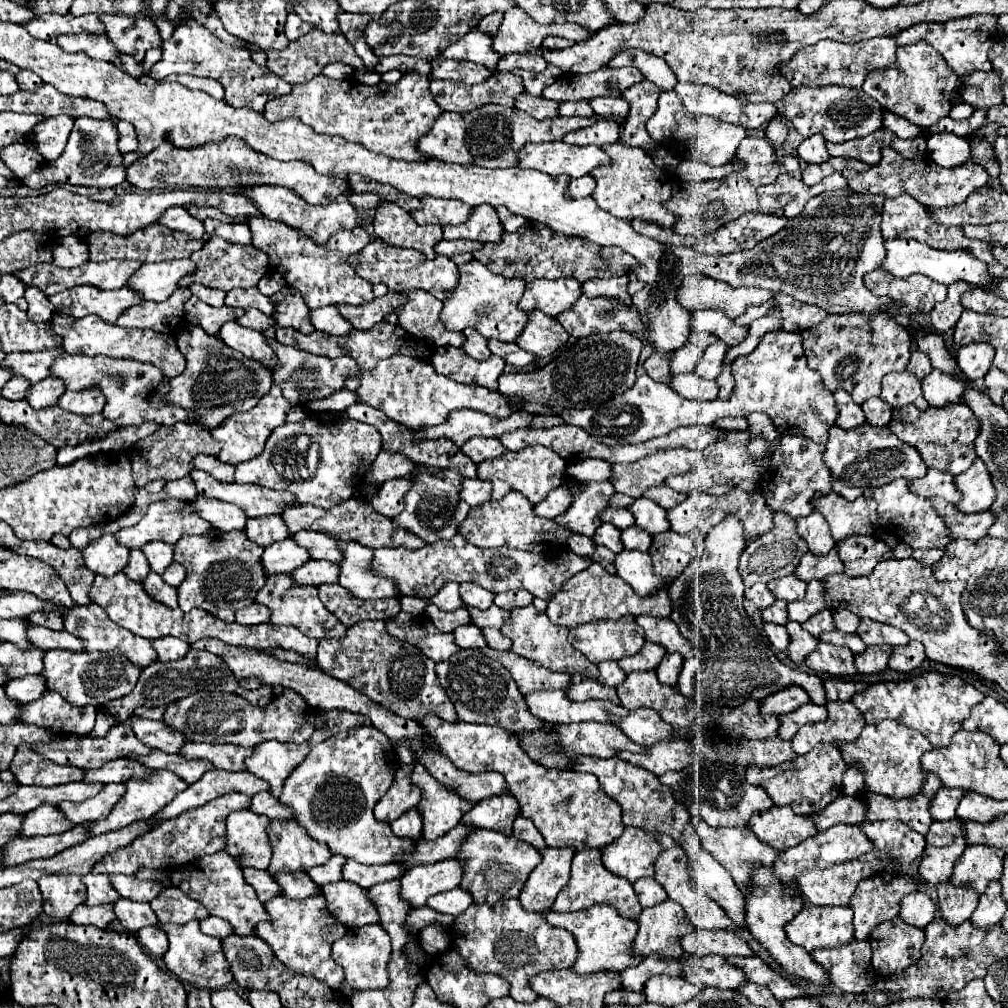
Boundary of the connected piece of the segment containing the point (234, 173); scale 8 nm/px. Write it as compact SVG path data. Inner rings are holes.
M227 137L223 141L211 141L199 147L173 147L169 141L161 143L149 155L139 157L127 169L127 181L139 189L167 189L173 185L201 187L201 189L225 189L243 191L255 185L279 185L307 199L309 205L327 205L347 189L347 181L341 177L319 175L309 163L303 161L277 161L255 149L251 149L239 137Z

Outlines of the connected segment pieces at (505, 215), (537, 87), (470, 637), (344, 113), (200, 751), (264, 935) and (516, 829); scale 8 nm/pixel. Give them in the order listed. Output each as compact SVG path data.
M497 207L497 215L499 215L499 221L505 231L517 231L525 223L523 217L511 215L511 211L507 211L507 207Z
M549 63L547 69L541 71L541 73L525 71L525 69L523 69L523 71L515 71L515 73L525 81L525 91L531 93L531 95L541 95L541 91L543 91L547 85L555 83L557 77L563 75L563 71L561 71L557 65L553 65L553 63Z
M461 625L453 631L455 635L455 643L461 647L461 649L473 649L473 647L485 647L485 639L481 635L481 629L477 629L475 625Z
M319 73L305 83L295 83L289 95L271 99L265 105L263 115L267 121L297 117L317 133L339 135L373 153L383 153L403 161L421 161L425 155L415 151L415 143L419 135L425 135L431 129L435 115L441 115L441 107L435 103L433 95L429 95L429 79L423 75L403 75L397 85L379 83L367 87L355 83L355 79L337 81Z
M191 743L181 747L181 755L187 759L207 759L215 769L241 771L243 759L251 755L251 749L235 745L213 745L213 743Z
M321 893L311 895L307 899L287 899L283 895L273 897L265 903L269 913L269 921L261 921L255 927L255 935L269 943L273 953L297 973L311 973L317 979L323 979L331 989L339 989L343 985L343 969L331 959L331 945L347 931L343 923L339 923L331 913L327 913L325 899Z
M527 817L515 819L515 825L513 825L513 837L531 843L531 845L533 845L535 849L539 849L539 851L545 847L545 839L539 835L539 831L535 829L535 825L533 825L531 819L527 819Z

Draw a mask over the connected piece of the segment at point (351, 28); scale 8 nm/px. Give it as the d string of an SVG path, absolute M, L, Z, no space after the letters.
M341 13L339 15L339 23L341 23L341 33L347 37L347 41L353 45L353 49L357 51L357 55L363 59L363 63L367 63L367 67L371 67L371 63L375 63L375 53L367 47L363 31L367 27L367 23L373 17L369 15L353 15L353 13Z

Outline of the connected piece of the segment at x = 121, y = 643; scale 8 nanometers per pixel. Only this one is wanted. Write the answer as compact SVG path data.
M95 603L87 605L87 607L73 607L71 615L65 615L63 621L65 621L65 631L69 631L69 633L73 633L73 635L77 635L77 637L81 637L85 641L87 651L113 651L113 653L125 655L139 669L145 669L145 667L149 667L151 663L157 661L157 653L151 647L151 639L143 639L143 637L133 635L131 631L119 627Z

